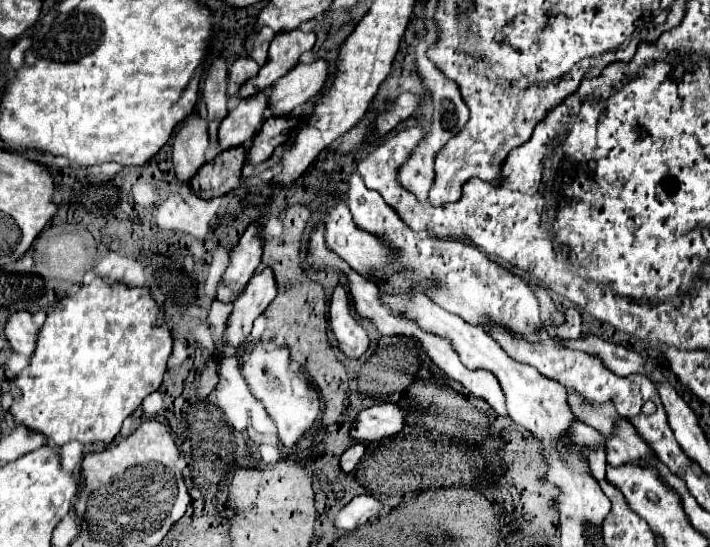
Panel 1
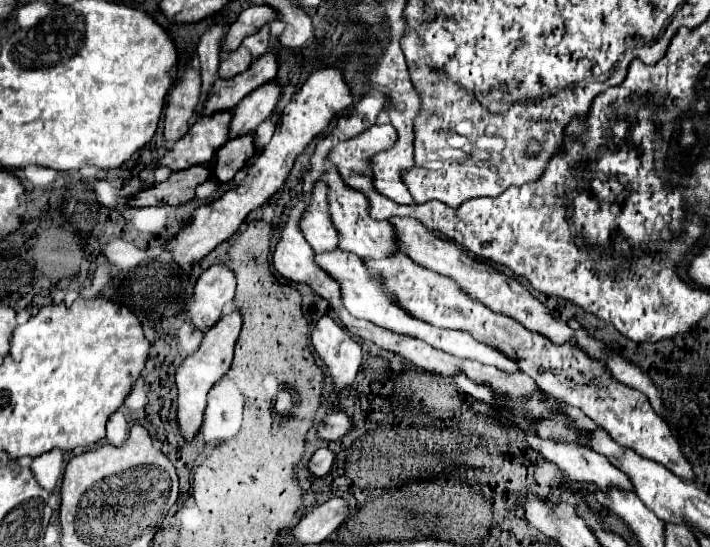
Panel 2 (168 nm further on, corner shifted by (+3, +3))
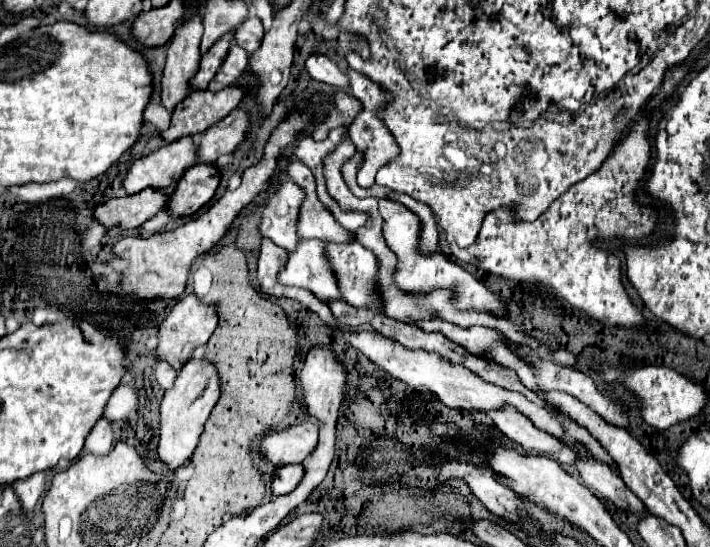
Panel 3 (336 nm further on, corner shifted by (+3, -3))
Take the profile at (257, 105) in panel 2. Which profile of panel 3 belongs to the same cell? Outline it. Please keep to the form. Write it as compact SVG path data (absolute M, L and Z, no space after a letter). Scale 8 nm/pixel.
M233 109L225 119L211 125L199 135L197 159L199 163L213 163L217 157L231 153L249 129L249 115L241 109Z

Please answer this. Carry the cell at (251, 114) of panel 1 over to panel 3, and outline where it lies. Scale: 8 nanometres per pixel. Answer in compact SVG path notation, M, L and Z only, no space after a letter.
M181 137L173 143L167 143L155 153L137 159L127 171L127 177L121 185L127 191L127 195L139 193L147 187L153 187L163 195L169 195L179 177L191 165L195 165L197 159L195 151L197 147L193 137Z

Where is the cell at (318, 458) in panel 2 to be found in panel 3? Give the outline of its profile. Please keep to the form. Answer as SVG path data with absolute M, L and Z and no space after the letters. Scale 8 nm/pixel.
M301 465L277 467L277 471L273 475L273 481L271 481L271 495L277 497L277 495L291 493L297 487L297 483L301 481L301 477L303 477L303 467Z

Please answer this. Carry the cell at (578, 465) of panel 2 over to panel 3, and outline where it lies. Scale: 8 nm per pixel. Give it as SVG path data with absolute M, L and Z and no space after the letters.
M501 405L499 409L483 411L483 413L493 419L495 427L503 435L507 435L515 443L519 443L525 451L551 457L551 459L555 459L559 463L565 463L565 465L575 465L577 457L575 457L575 453L569 447L565 447L565 443L561 443L557 437L553 437L553 435L537 429L515 407Z

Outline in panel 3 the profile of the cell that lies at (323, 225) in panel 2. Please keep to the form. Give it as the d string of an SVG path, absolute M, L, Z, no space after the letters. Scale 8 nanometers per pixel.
M281 183L263 209L261 223L257 227L259 235L271 239L275 245L287 251L293 251L293 247L297 247L299 243L299 237L295 233L295 221L303 197L303 189L295 183Z

